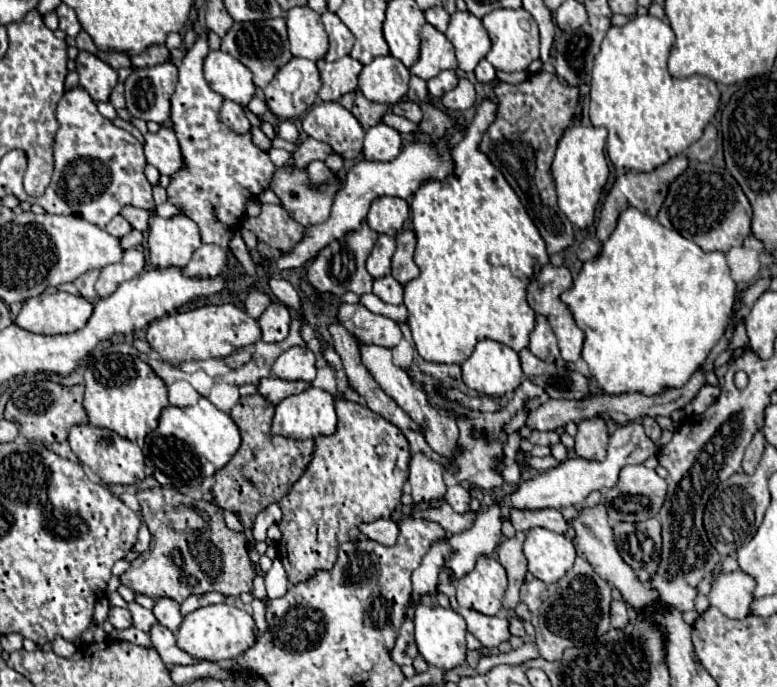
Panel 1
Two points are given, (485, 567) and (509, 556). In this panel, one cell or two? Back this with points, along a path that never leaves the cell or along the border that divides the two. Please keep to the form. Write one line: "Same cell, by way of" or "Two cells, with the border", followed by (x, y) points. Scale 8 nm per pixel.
Two cells, with the border (495, 555), (497, 559), (500, 561), (500, 564), (504, 566), (508, 577), (508, 587), (503, 599), (503, 607), (505, 613)

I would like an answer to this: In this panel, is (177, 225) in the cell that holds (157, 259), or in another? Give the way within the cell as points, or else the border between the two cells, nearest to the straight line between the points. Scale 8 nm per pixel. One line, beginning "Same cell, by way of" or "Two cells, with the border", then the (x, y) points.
Same cell, by way of (168, 243)

